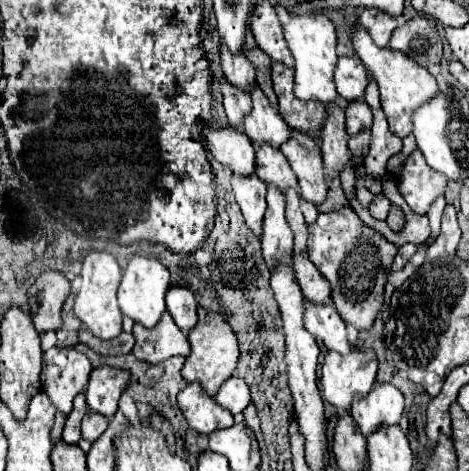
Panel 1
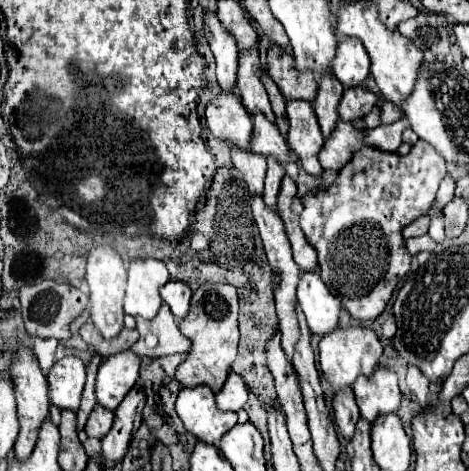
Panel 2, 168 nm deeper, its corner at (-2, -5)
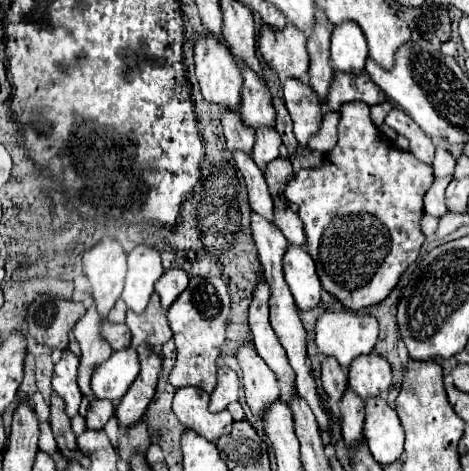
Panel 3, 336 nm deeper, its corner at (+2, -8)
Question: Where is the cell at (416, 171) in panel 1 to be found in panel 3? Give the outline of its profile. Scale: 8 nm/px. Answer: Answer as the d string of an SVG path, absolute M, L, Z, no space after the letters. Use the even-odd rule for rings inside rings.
M349 102L341 106L339 140L331 152L323 156L321 168L299 170L285 188L285 198L299 206L297 214L305 228L305 248L317 266L323 288L333 294L345 308L363 310L379 304L397 286L401 274L419 256L425 240L421 232L423 196L433 182L433 168L417 160L411 152L399 150L369 118L369 106Z

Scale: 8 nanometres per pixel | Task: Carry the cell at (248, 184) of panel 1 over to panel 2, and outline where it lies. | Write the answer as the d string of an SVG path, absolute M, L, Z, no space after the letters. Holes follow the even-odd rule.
M231 149L231 159L235 169L243 175L247 187L249 187L249 195L251 197L261 197L263 195L263 181L265 181L265 169L267 169L267 161L265 157L259 157L251 151L241 151L241 149Z

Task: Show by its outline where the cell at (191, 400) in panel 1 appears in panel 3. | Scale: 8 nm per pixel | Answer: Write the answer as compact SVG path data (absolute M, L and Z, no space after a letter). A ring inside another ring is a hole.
M187 386L175 392L173 412L183 426L195 430L199 436L207 438L209 442L217 442L219 436L231 432L233 418L227 410L211 414L207 410L207 404L209 404L209 394L205 390Z

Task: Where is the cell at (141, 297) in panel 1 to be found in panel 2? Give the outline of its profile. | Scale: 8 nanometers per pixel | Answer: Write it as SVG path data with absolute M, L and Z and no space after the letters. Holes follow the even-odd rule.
M135 259L129 265L125 293L125 313L153 319L161 307L161 287L169 281L169 271L159 259Z

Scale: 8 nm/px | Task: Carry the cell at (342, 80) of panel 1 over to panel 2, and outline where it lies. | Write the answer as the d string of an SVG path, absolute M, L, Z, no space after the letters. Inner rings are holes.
M347 39L337 45L337 55L333 59L333 73L343 83L345 89L361 87L369 77L369 57L365 47L357 39Z

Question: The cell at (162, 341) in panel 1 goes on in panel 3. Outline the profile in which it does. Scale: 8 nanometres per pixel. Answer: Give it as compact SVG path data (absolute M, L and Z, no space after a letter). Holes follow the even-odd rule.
M157 294L151 296L145 312L141 312L141 314L127 312L127 322L125 324L129 326L129 330L133 334L133 340L131 340L133 348L147 342L151 348L157 350L163 342L173 338L173 332L169 328L169 320L165 316L165 310L161 308L161 302L159 302Z

